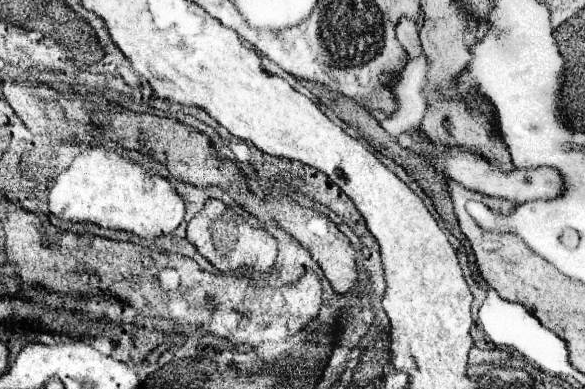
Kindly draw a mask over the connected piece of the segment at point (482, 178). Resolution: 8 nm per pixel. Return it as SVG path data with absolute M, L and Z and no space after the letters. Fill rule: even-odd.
M450 148L440 156L442 164L446 164L448 178L460 182L466 188L472 188L476 192L488 194L488 196L500 196L508 198L516 204L524 204L528 200L548 200L562 192L562 176L554 168L530 168L530 170L512 170L512 172L500 172L494 164L484 160L482 156L476 156L472 152L464 152L460 148Z

